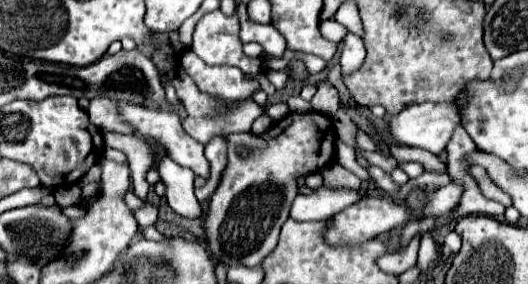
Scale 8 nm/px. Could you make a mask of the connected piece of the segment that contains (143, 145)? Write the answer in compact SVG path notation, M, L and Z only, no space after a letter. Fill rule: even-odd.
M103 133L105 145L115 147L127 155L131 177L133 177L133 193L139 199L145 199L149 191L149 184L146 181L146 173L157 161L159 153L147 139L135 137L135 133L123 135L123 133Z

